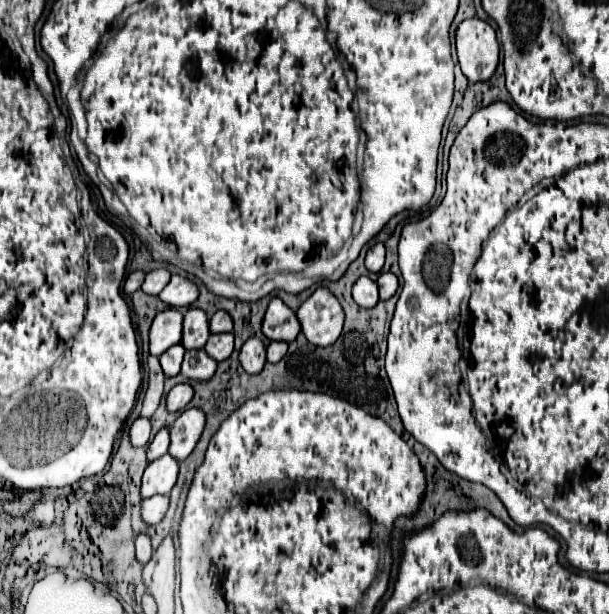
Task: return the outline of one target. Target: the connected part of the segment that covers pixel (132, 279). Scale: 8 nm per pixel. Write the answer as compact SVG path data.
M134 271L134 273L130 273L128 279L124 281L124 293L130 295L130 293L138 291L140 285L142 285L142 281L144 281L144 273L142 273L142 271Z

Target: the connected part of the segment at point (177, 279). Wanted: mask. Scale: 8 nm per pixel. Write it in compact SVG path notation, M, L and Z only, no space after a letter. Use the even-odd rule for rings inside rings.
M172 275L170 283L160 291L158 299L174 309L178 307L188 307L192 305L196 299L198 299L198 287L188 281L186 277L180 277L180 275Z

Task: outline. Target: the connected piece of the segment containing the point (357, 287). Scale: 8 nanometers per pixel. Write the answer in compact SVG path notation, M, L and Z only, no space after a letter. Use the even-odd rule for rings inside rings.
M360 277L354 283L352 295L360 307L374 307L378 303L378 285L370 277Z

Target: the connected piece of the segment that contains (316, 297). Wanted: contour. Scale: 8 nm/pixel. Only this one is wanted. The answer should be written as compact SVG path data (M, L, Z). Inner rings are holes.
M318 287L300 305L296 317L304 337L318 347L332 345L342 333L342 323L344 323L342 305L324 287Z

